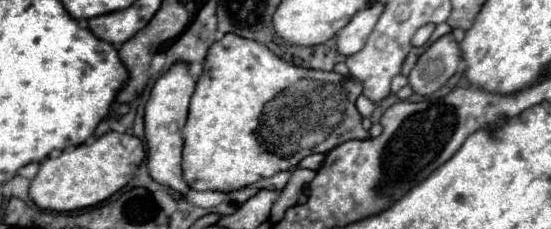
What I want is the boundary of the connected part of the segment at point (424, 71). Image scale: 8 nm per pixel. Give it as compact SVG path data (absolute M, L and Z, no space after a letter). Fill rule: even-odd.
M445 35L419 57L417 65L409 73L409 85L417 95L431 95L455 75L459 61L459 43L453 35Z

